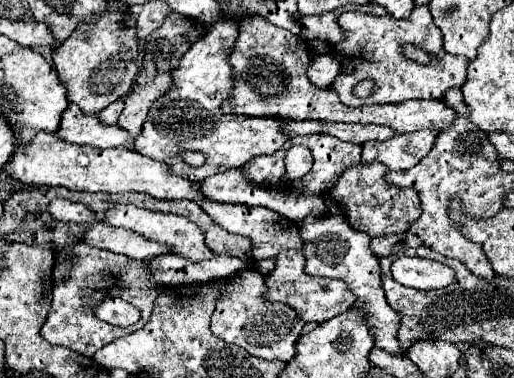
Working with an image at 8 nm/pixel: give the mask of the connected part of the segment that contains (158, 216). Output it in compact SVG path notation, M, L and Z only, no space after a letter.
M119 205L119 207L113 207L111 211L107 211L105 213L105 219L113 227L125 227L129 231L135 231L135 233L143 235L145 239L151 239L151 241L169 245L171 247L171 253L175 253L179 257L185 257L189 261L195 261L197 263L197 261L203 261L203 259L211 259L213 257L213 253L207 249L203 231L199 231L199 227L195 227L195 223L191 223L187 217L169 215L169 213L155 213L155 211L147 211L147 209L135 207L135 205Z

